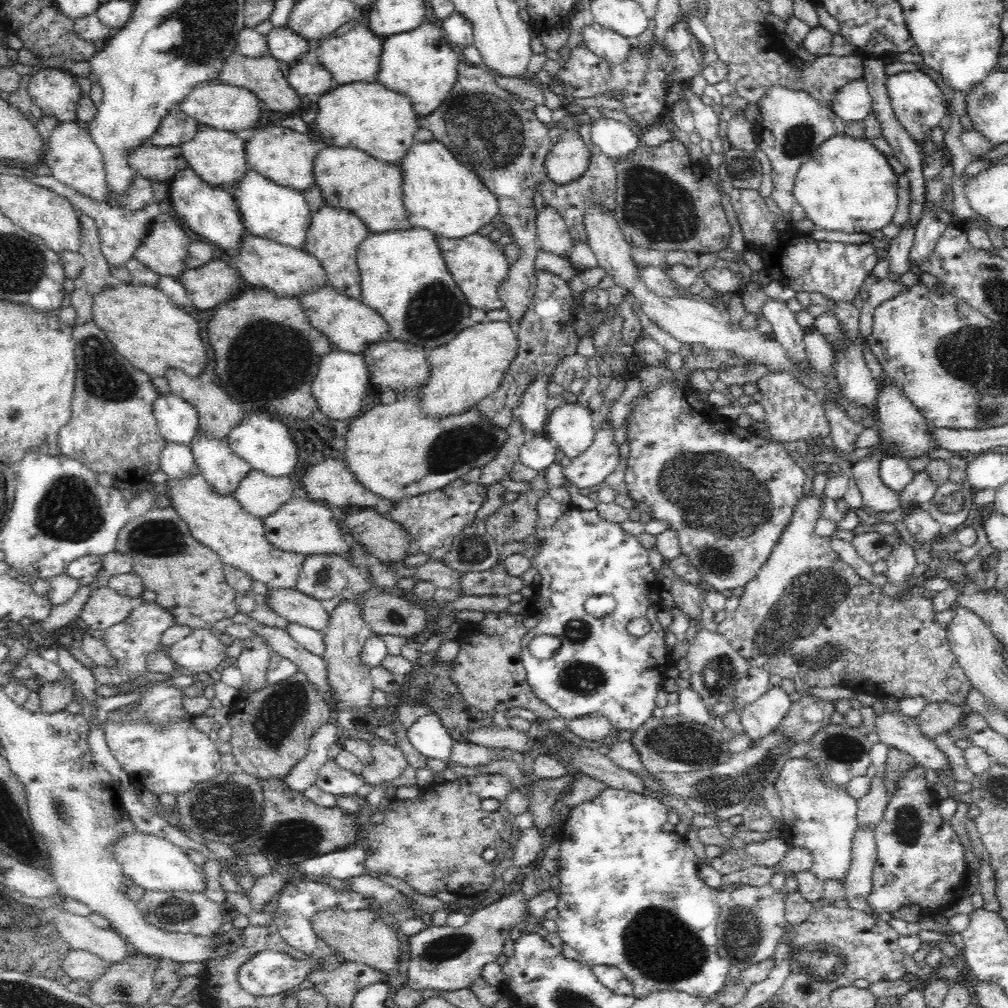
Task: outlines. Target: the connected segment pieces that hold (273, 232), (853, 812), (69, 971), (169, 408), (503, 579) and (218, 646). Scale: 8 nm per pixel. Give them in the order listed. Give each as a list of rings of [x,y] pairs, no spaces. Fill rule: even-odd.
[[[247,171],[244,178],[234,183],[229,191],[249,235],[303,249],[313,212],[310,211],[302,191],[277,185],[256,171]]]
[[[789,759],[782,768],[775,787],[782,803],[782,826],[792,836],[792,845],[802,848],[812,856],[810,872],[820,881],[846,880],[851,865],[854,834],[857,832],[857,800],[846,791],[835,786],[821,784],[818,767],[808,759]]]
[[[70,949],[62,961],[62,969],[72,981],[94,982],[110,969],[111,963],[85,950]]]
[[[174,393],[158,394],[153,400],[152,412],[165,442],[188,446],[200,429],[196,409]]]
[[[502,561],[482,572],[465,572],[459,583],[461,592],[472,596],[508,596],[525,587],[521,577],[506,574]]]
[[[204,628],[191,629],[186,638],[182,638],[166,649],[174,659],[177,670],[195,675],[198,672],[209,672],[219,669],[220,663],[228,658],[226,647],[214,637],[214,630]]]

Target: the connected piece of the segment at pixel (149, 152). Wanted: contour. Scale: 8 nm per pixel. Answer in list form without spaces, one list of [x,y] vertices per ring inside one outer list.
[[[152,144],[134,147],[128,151],[125,154],[125,164],[137,176],[146,177],[154,183],[168,182],[173,175],[190,168],[181,156],[180,146],[161,147]]]

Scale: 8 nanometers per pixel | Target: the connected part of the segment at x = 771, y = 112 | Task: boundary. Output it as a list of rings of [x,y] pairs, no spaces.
[[[774,84],[765,90],[762,101],[762,124],[758,130],[759,148],[762,148],[770,160],[773,190],[772,199],[778,204],[780,211],[788,212],[791,222],[806,219],[805,212],[793,197],[793,188],[797,170],[806,162],[824,141],[832,137],[844,135],[845,122],[838,117],[830,105],[816,101],[808,91],[802,88]]]

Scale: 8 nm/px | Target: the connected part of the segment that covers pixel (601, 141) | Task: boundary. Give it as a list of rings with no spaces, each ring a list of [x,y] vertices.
[[[603,116],[593,122],[591,140],[597,152],[613,159],[626,156],[639,145],[636,136],[629,132],[628,125]]]

